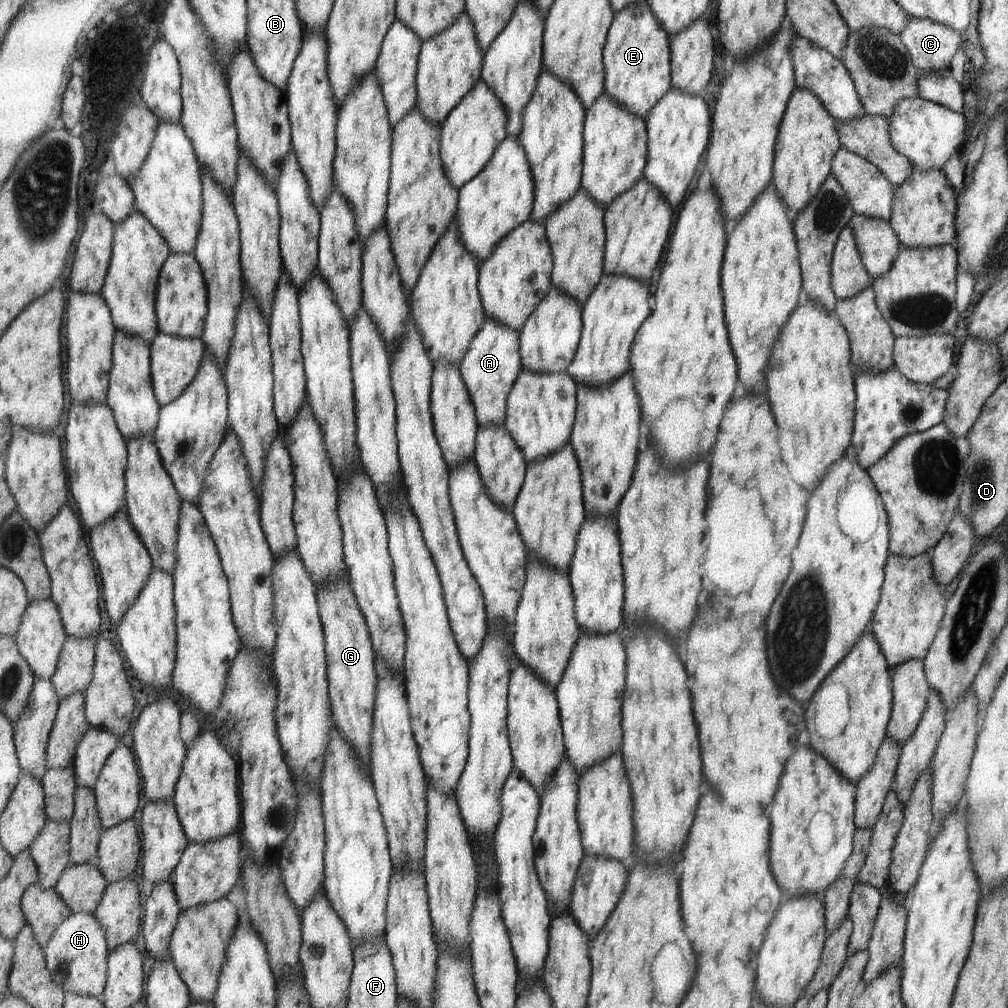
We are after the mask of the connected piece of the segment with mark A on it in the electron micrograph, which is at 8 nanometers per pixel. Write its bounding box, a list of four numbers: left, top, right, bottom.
[460,315,523,428]

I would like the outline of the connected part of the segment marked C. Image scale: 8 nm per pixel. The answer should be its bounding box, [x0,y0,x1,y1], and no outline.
[898,16,962,70]

